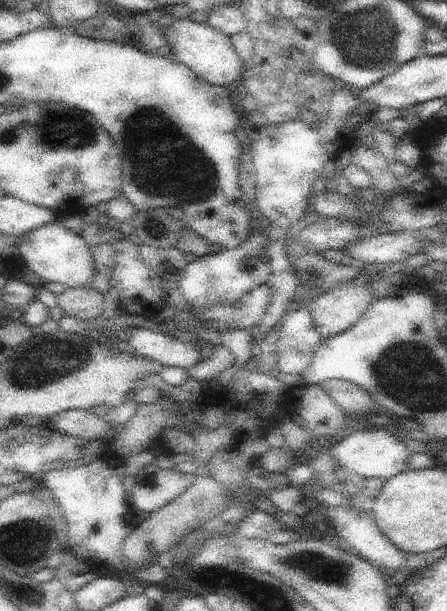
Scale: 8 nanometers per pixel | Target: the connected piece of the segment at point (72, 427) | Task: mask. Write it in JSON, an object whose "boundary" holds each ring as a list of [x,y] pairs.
{"boundary":[[[74,409],[57,414],[45,421],[45,424],[65,435],[83,438],[87,441],[98,440],[109,435],[108,430],[112,426],[103,421],[90,409]]]}

